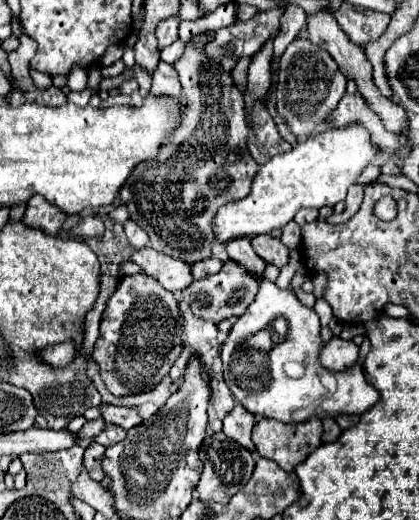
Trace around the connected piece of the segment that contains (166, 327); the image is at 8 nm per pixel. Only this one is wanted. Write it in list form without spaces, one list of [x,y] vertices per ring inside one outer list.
[[[125,275],[117,287],[117,291],[109,297],[107,307],[101,317],[101,335],[93,349],[93,359],[99,365],[101,379],[105,381],[107,389],[115,397],[127,397],[135,393],[151,391],[161,379],[169,373],[171,361],[175,361],[181,353],[181,315],[177,307],[177,299],[171,291],[163,289],[153,277],[141,275]]]

